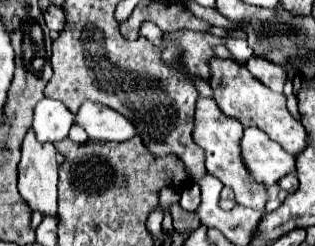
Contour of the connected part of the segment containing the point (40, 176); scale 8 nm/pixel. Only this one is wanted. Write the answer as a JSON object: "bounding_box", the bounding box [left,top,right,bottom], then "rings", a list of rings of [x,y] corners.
{"bounding_box":[19,129,57,217],"rings":[[[29,129],[21,147],[23,155],[19,161],[19,193],[31,211],[39,211],[45,217],[57,217],[57,163],[55,147],[51,143],[39,143],[35,133]]]}

